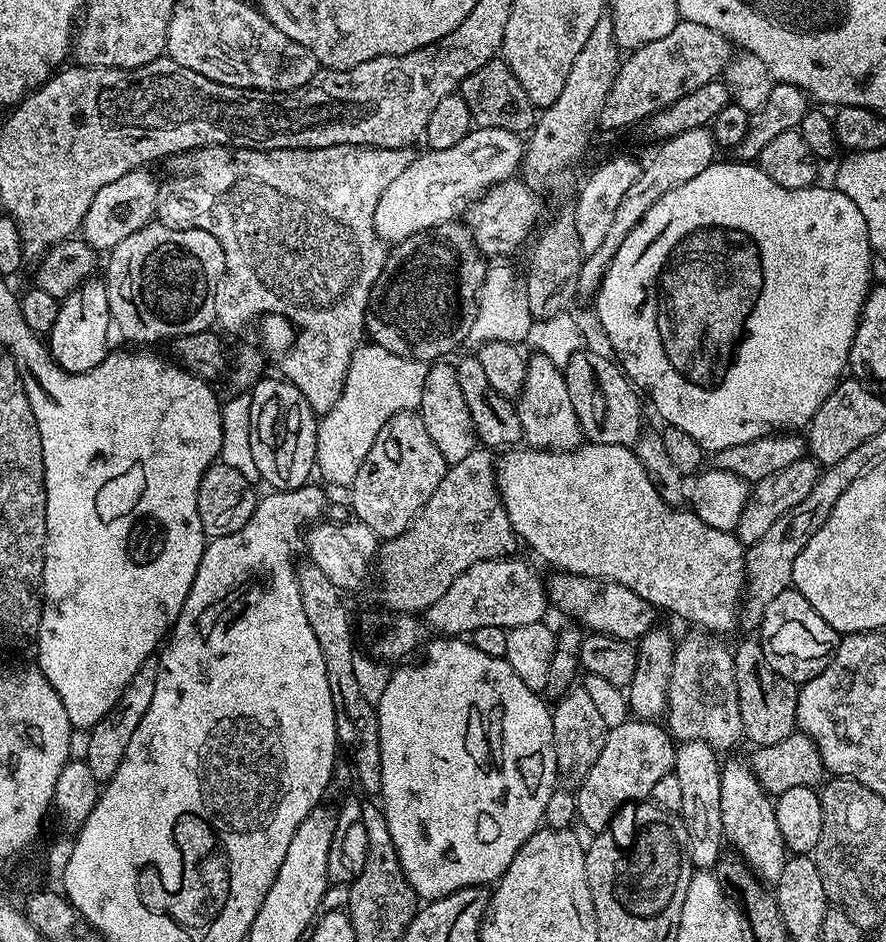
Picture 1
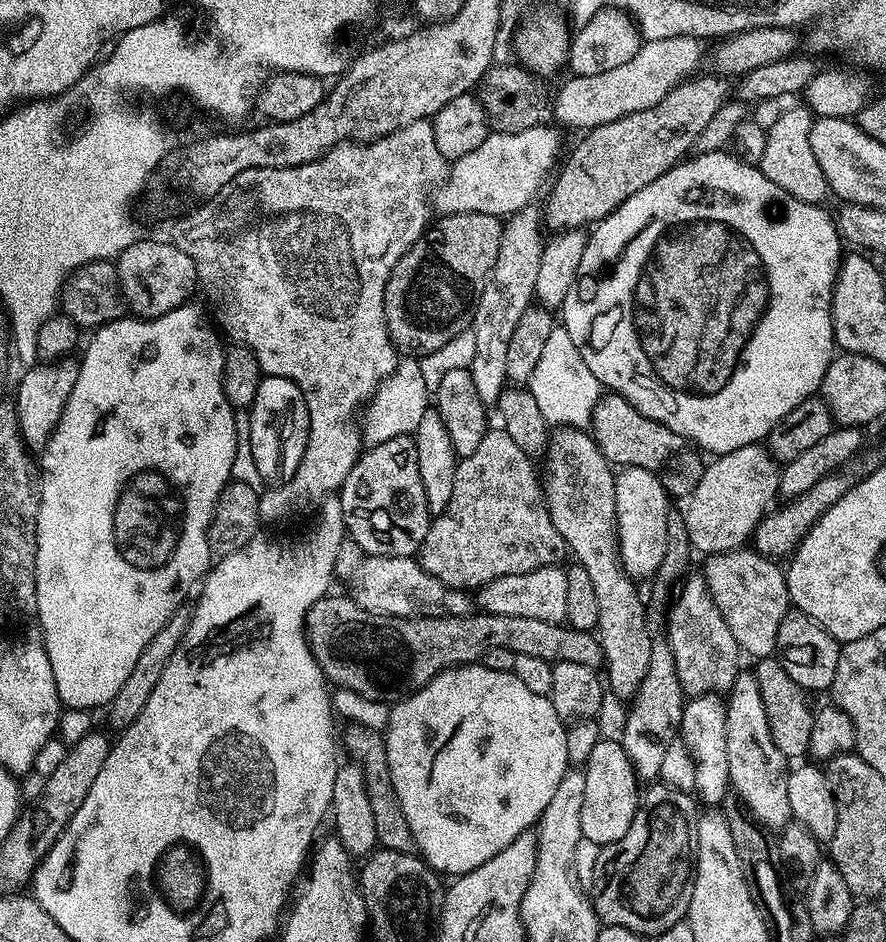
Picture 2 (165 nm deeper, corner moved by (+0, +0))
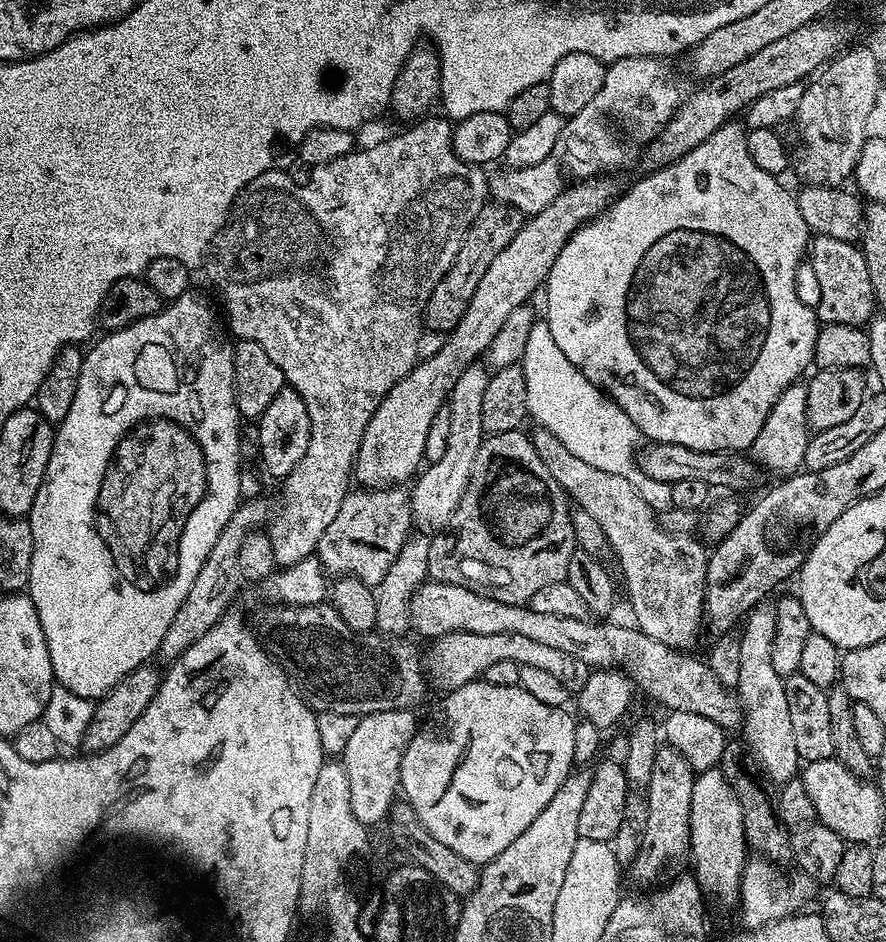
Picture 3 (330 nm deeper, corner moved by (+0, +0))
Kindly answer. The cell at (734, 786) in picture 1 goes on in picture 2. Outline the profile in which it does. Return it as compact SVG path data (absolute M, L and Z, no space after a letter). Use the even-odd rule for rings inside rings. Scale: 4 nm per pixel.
M741 670L736 675L726 693L726 703L726 754L730 758L728 783L731 791L740 797L757 824L768 830L782 829L793 823L790 797L786 791L790 760L778 746L774 746L755 671Z

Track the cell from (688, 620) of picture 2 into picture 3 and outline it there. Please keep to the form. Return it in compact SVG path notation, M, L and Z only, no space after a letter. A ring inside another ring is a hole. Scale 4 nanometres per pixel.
M539 426L533 429L532 445L538 450L538 458L542 458L550 478L558 482L577 507L590 510L598 526L602 526L602 534L606 534L615 559L620 559L620 570L624 574L622 588L628 591L635 627L668 648L691 649L688 647L699 638L700 624L702 628L706 620L704 591L709 553L706 548L704 552L705 545L699 539L679 536L679 531L663 527L657 513L626 478L606 474L606 470L582 462L550 430Z

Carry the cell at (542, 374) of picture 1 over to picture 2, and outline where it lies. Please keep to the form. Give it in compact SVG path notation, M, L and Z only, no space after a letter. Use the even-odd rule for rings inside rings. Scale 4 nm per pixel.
M557 427L548 437L548 448L542 463L542 483L544 496L548 500L550 522L554 522L554 530L562 534L565 549L576 555L573 556L575 563L581 564L586 574L590 574L594 595L598 597L595 631L604 651L604 664L608 668L607 687L621 700L631 701L642 678L646 678L648 673L654 638L648 634L648 616L644 613L644 600L636 589L639 588L637 581L624 573L624 565L620 563L620 541L616 538L616 472L591 435L579 428Z

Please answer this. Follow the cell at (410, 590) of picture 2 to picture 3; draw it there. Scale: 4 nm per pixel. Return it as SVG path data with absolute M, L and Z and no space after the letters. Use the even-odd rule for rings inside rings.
M429 579L420 585L412 596L411 627L427 638L444 635L445 632L469 632L470 634L523 634L535 638L546 646L566 650L582 658L589 669L615 668L628 673L633 685L648 696L653 696L668 710L690 710L690 714L702 714L710 722L718 722L726 730L739 729L742 724L740 701L735 691L721 686L703 659L695 660L683 651L668 648L662 642L650 638L635 626L623 628L620 624L592 622L587 619L562 618L556 614L538 614L530 606L506 604L494 598L479 596L474 590L443 584Z

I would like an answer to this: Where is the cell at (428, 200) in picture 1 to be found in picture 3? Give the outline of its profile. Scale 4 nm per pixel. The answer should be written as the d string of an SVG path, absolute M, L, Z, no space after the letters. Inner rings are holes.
M635 56L611 61L604 69L602 90L598 90L598 94L594 94L594 98L590 98L590 102L586 102L578 114L565 119L564 129L553 142L550 154L532 166L508 168L496 177L493 175L490 180L491 195L501 204L509 204L519 212L531 214L546 210L546 206L550 206L558 194L562 194L565 188L577 181L590 180L601 174L615 174L619 168L628 168L635 160L639 161L642 150L647 149L648 144L667 126L668 120L682 103L682 95L672 81L672 72L664 64L667 63L655 56Z

